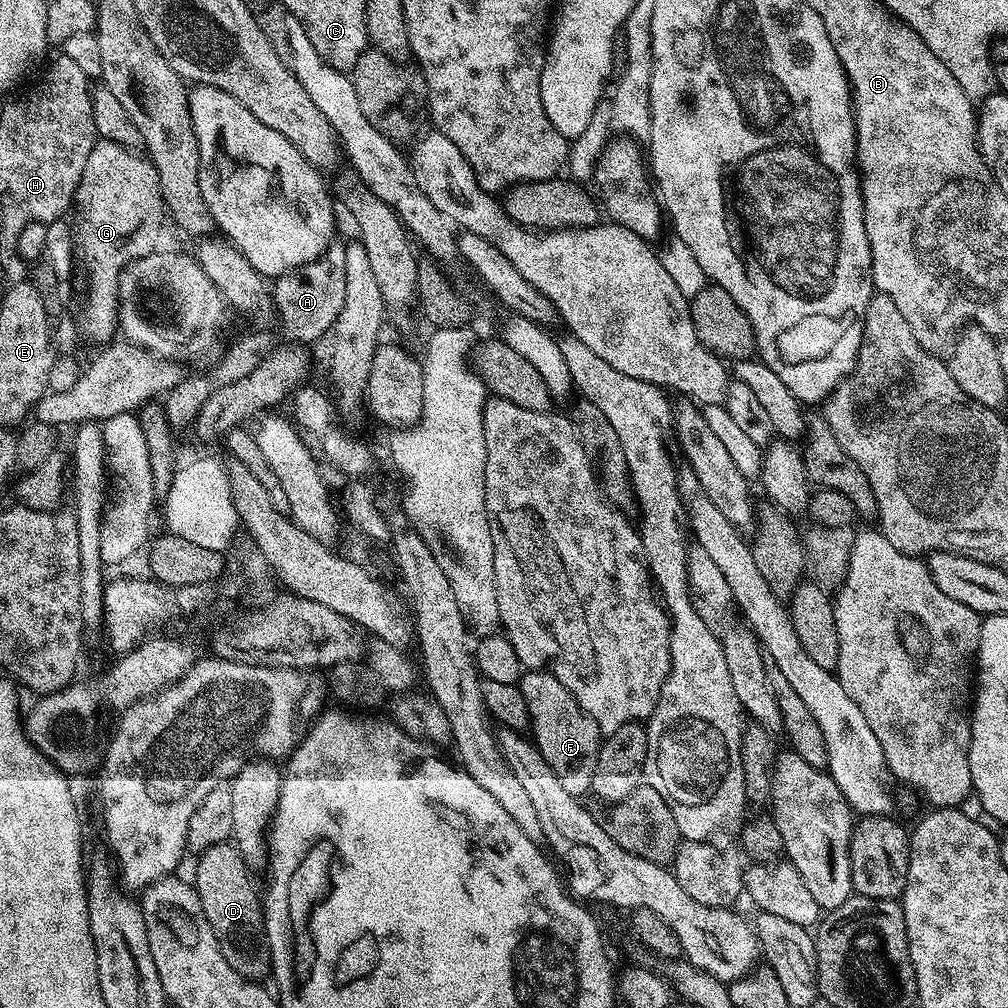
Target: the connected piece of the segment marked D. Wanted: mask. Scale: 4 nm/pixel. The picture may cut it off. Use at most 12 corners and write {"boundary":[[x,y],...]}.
{"boundary":[[231,842],[199,853],[194,887],[222,958],[263,981],[262,900]]}

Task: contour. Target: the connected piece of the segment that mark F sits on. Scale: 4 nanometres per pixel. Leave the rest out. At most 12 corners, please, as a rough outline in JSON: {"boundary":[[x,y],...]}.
{"boundary":[[551,670],[525,671],[530,736],[572,796],[600,728]]}

